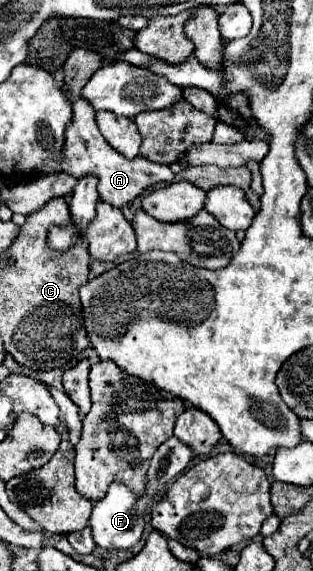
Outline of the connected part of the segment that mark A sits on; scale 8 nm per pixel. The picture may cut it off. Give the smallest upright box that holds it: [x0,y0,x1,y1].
[33,86,173,208]

